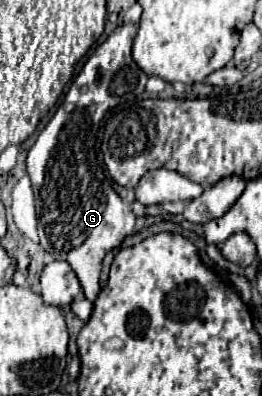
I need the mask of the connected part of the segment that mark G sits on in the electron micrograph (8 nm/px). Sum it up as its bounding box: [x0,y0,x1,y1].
[26,22,148,302]

